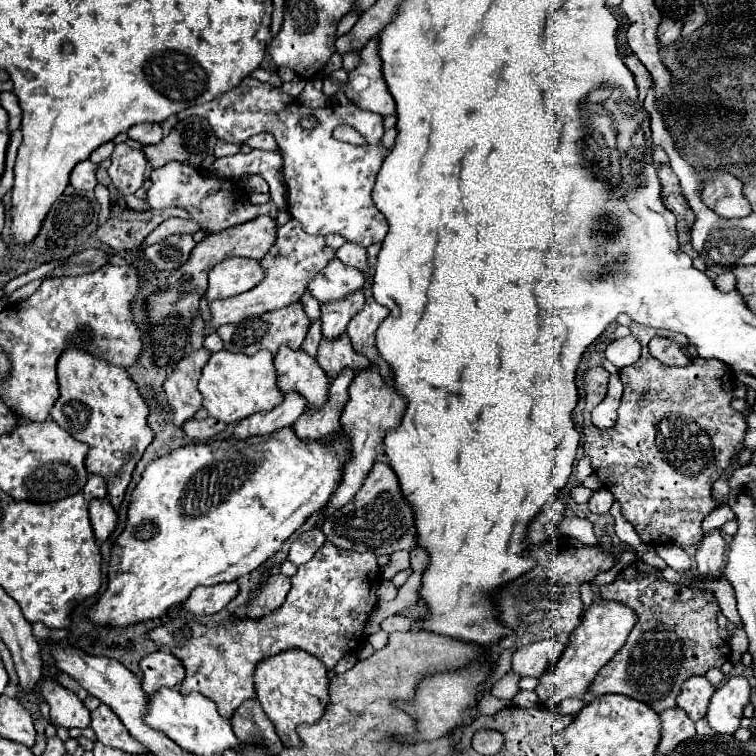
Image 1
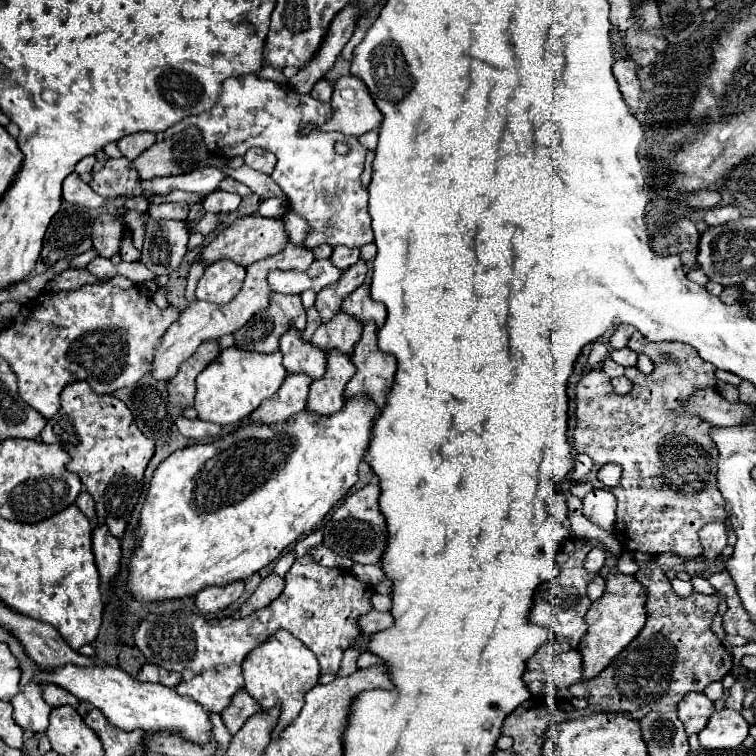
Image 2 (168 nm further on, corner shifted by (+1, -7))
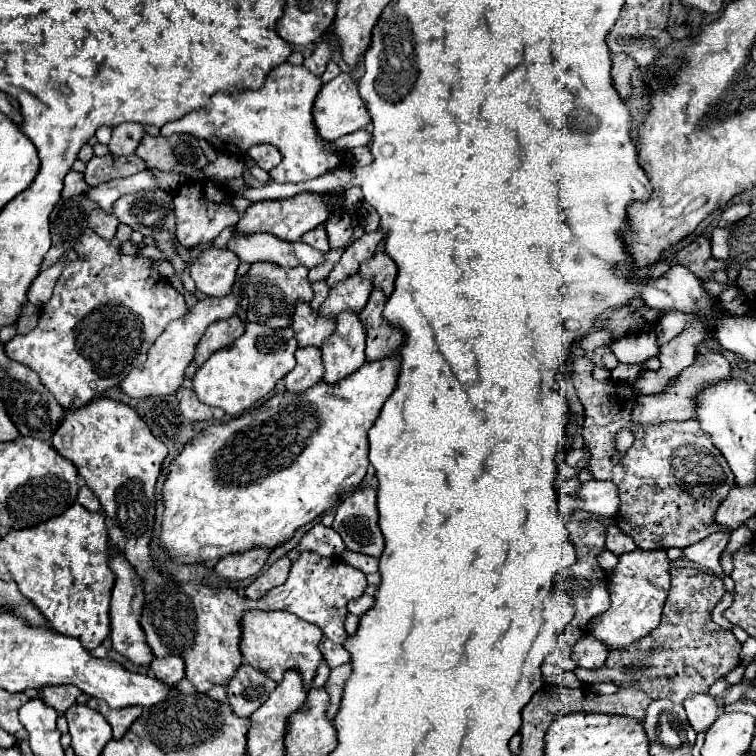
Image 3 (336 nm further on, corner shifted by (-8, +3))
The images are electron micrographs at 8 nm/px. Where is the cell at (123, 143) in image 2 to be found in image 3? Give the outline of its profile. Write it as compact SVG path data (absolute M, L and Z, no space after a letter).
M121 124L113 128L113 138L109 142L111 154L131 156L137 150L137 144L145 136L145 126L141 124Z

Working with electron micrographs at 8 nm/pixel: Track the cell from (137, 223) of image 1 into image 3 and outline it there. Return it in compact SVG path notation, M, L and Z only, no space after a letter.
M95 208L89 214L89 228L105 240L113 240L113 236L117 234L117 224L119 224L119 220L113 214L101 212L101 208Z

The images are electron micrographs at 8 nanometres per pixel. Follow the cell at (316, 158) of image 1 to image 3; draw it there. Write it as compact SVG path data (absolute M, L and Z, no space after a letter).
M281 64L273 68L265 84L259 90L233 90L233 92L217 92L211 96L209 104L201 110L189 112L187 116L169 122L161 128L163 136L171 136L175 132L189 132L197 138L203 138L213 144L215 150L227 150L229 154L243 156L247 150L259 142L273 144L281 150L283 160L269 174L277 183L298 183L301 180L319 178L325 172L331 172L343 166L343 154L331 150L327 140L321 140L315 120L313 120L313 104L317 92L321 90L321 78L313 76L303 66Z

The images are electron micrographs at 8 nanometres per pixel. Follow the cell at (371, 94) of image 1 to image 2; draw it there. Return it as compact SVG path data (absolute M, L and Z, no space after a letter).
M356 76L338 78L330 100L332 118L322 126L324 132L342 132L344 136L362 136L378 130L380 112L368 98L368 88Z

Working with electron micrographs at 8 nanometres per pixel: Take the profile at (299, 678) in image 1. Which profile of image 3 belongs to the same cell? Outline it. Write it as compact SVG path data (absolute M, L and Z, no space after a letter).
M249 610L243 616L243 636L241 636L241 654L247 664L251 664L255 670L263 672L277 684L283 680L285 672L299 670L305 690L313 686L315 672L323 660L323 654L319 652L319 640L323 632L309 622L303 622L291 612L277 610L277 612L263 612L263 610Z

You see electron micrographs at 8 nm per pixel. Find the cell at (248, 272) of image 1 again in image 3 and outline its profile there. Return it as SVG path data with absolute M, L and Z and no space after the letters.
M207 248L193 262L189 274L199 292L207 296L225 296L235 284L239 264L241 260L237 260L237 256L227 248Z

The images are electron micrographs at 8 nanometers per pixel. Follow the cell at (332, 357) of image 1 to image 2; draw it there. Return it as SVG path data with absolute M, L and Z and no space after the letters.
M340 310L332 318L332 322L328 320L316 328L312 336L312 344L326 352L330 352L332 348L340 348L340 352L350 356L360 334L362 334L362 322Z

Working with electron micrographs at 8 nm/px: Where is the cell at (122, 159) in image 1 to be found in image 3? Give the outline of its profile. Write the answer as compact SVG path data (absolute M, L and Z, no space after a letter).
M107 154L107 156L95 156L87 162L87 170L85 170L85 182L91 184L91 186L97 186L97 184L105 184L113 178L127 178L127 176L133 176L141 170L145 170L145 160L141 160L139 156L113 156L113 154Z

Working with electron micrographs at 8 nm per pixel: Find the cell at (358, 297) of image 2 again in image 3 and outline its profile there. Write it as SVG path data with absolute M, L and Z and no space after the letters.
M377 252L373 258L369 258L367 262L361 264L357 274L361 278L371 280L371 284L375 284L375 288L381 288L385 292L385 296L389 296L393 292L393 280L397 274L397 266L393 264L393 260L389 256L385 256L383 252Z

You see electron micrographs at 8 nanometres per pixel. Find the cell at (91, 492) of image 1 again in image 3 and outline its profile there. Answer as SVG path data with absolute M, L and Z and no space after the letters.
M85 484L81 486L77 500L79 500L79 504L83 504L83 506L85 506L87 510L91 510L91 512L99 512L99 510L101 510L101 504L99 504L97 496L95 496L95 494L93 494L93 490L91 490L91 488L87 488Z

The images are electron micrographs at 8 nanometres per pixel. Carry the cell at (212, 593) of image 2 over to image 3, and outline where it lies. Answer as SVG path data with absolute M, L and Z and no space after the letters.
M253 548L251 552L225 556L215 564L215 572L223 580L247 580L261 570L267 556L269 552L263 548Z

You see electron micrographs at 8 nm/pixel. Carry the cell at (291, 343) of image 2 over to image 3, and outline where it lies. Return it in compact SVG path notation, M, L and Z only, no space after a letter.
M299 302L295 306L291 326L295 332L295 340L301 348L307 348L307 346L321 348L323 340L327 340L329 334L335 332L335 320L321 318L319 314L313 314L309 304L305 304L305 302Z

